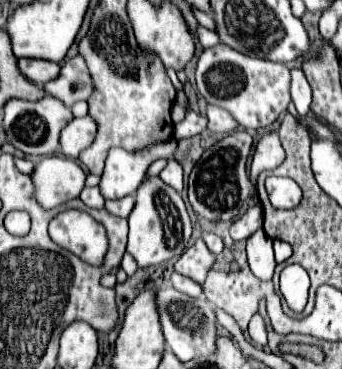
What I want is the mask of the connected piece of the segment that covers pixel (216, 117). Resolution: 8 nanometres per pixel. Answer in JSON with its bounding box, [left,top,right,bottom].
[206,105,238,135]

